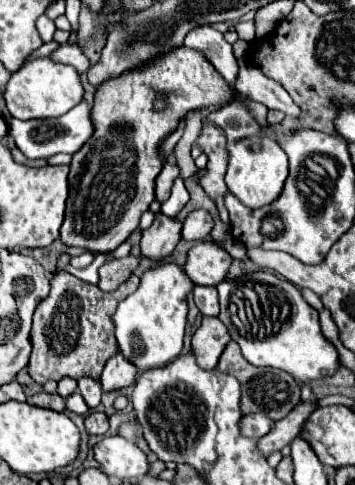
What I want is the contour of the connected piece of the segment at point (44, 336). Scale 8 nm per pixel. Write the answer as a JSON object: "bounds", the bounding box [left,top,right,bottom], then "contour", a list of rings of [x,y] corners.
{"bounds":[28,253,140,385],"contour":[[[60,253],[56,263],[56,273],[50,279],[50,293],[34,311],[34,325],[32,325],[34,347],[28,361],[28,373],[40,385],[46,383],[48,379],[60,381],[64,375],[70,375],[74,379],[80,379],[84,375],[100,377],[106,359],[116,353],[116,337],[112,323],[114,309],[122,299],[126,299],[132,291],[136,291],[140,283],[136,275],[130,275],[122,283],[122,287],[106,293],[98,289],[98,285],[80,281],[78,277],[64,271],[66,265],[70,265],[70,255]]]}

